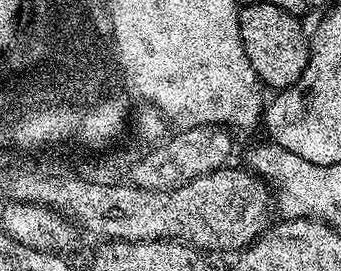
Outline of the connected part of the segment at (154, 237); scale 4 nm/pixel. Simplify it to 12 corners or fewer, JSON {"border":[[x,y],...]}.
{"border":[[222,167],[177,189],[48,180],[47,208],[110,241],[252,245],[275,197]]}

